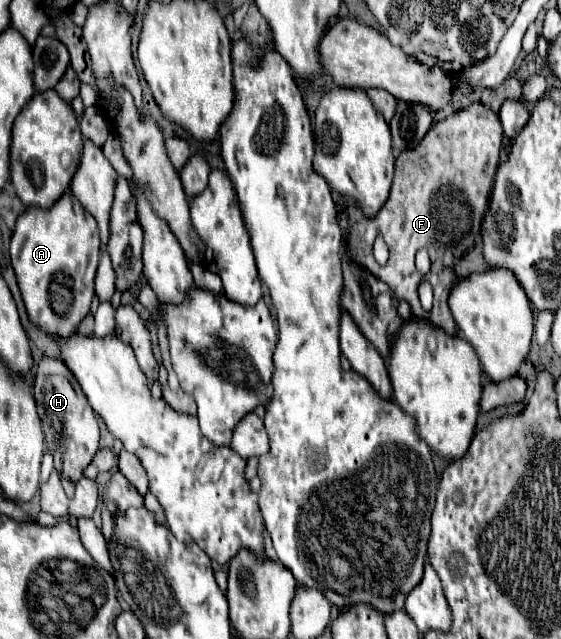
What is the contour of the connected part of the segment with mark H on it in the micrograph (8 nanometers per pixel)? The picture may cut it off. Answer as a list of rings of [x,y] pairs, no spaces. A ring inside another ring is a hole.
[[[42,356],[42,360],[38,362],[38,372],[34,378],[34,398],[38,404],[38,416],[42,420],[46,446],[54,454],[54,468],[64,478],[76,482],[82,476],[82,470],[98,452],[100,428],[96,422],[96,412],[90,408],[78,380],[74,380],[74,374],[66,366],[66,362],[50,356]]]

